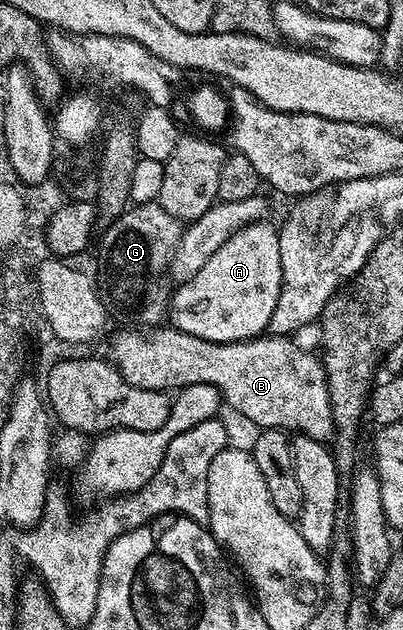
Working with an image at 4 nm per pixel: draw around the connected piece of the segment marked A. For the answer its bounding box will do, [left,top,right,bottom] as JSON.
[171,220,281,345]

